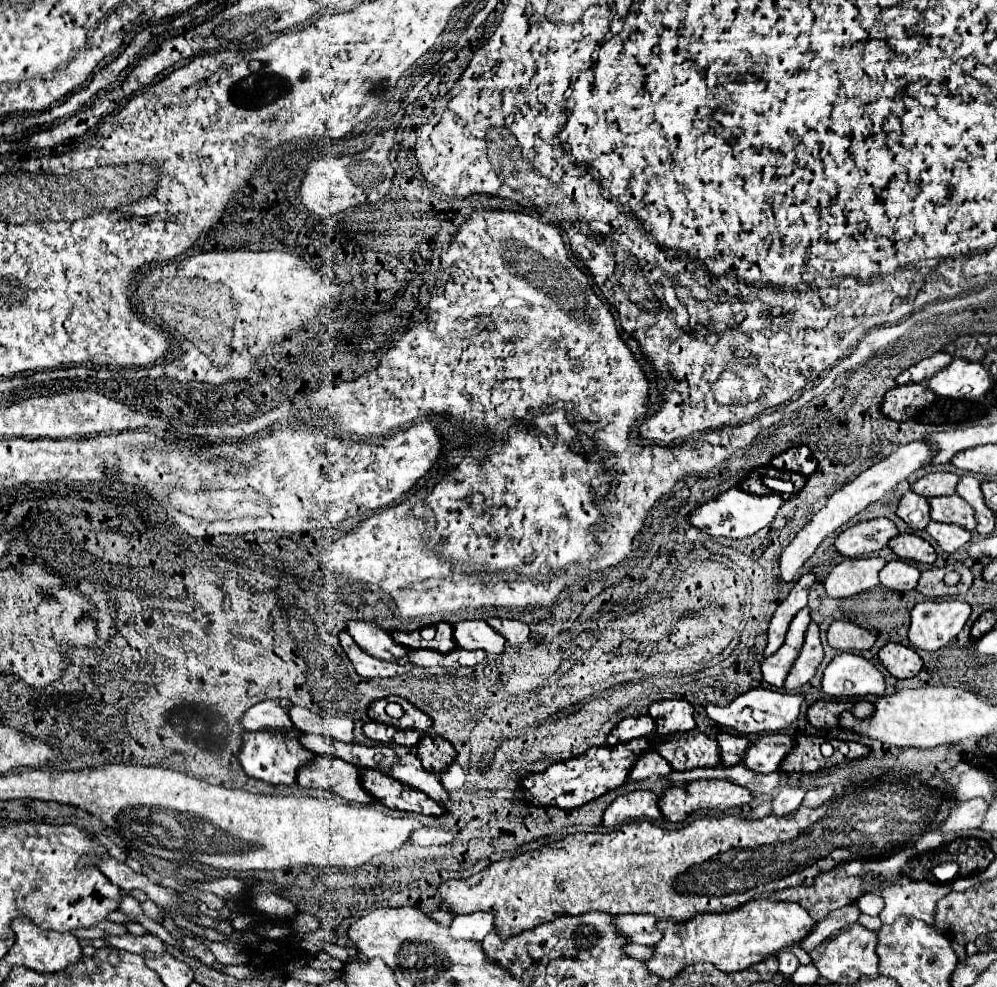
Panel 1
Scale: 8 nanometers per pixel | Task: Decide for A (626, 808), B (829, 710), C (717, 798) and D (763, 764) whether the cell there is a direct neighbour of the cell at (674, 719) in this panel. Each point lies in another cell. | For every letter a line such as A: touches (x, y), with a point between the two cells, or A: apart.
A: apart
B: apart
C: apart
D: apart

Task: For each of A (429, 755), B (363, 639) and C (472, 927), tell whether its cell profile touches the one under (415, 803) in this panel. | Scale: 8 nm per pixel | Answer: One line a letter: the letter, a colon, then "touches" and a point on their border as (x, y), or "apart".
A: apart
B: apart
C: apart

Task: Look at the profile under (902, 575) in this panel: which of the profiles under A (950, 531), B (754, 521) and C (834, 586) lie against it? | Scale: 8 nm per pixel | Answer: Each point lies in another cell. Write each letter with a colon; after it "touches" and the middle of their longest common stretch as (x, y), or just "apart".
A: apart
B: apart
C: touches (879, 572)

